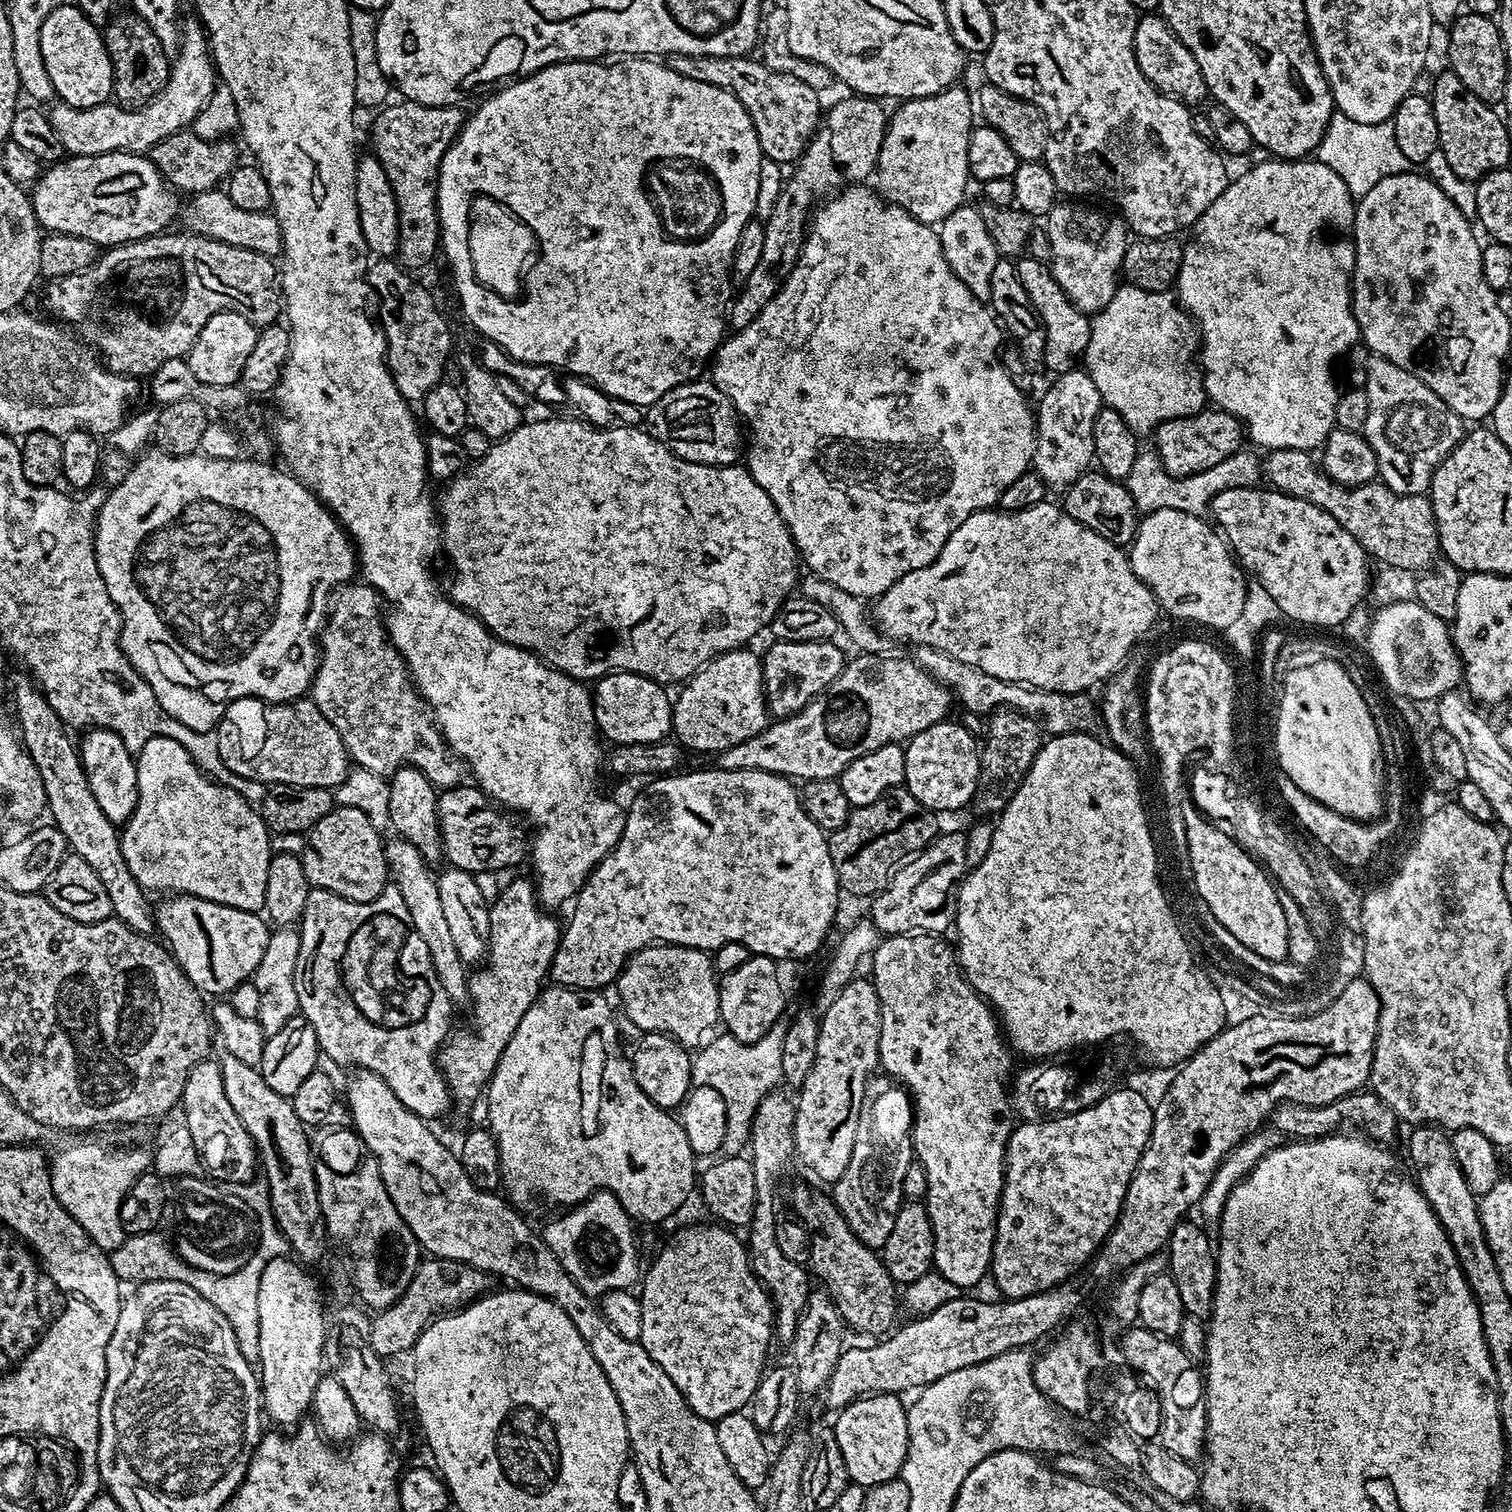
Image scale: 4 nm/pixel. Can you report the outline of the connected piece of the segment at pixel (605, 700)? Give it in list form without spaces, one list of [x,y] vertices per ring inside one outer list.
[[[610,672],[595,681],[592,709],[605,741],[618,744],[659,744],[672,732],[673,701],[656,681],[633,672]]]

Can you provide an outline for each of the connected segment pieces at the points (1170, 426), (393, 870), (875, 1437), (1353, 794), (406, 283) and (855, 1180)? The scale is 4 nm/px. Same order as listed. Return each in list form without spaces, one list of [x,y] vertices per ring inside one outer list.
[[[1208,406],[1192,416],[1170,418],[1160,424],[1156,427],[1154,439],[1154,451],[1160,458],[1161,466],[1172,476],[1189,476],[1210,470],[1210,466],[1218,466],[1218,462],[1230,458],[1230,454],[1241,451],[1246,444],[1246,433],[1237,416]]]
[[[399,838],[389,839],[384,846],[384,856],[388,860],[388,871],[391,883],[402,894],[402,902],[406,902],[406,911],[410,914],[410,922],[414,922],[414,930],[426,942],[426,950],[430,950],[430,962],[434,962],[434,974],[438,974],[438,982],[442,982],[442,990],[446,990],[446,998],[450,998],[453,1009],[467,1009],[469,969],[462,962],[458,949],[454,947],[452,935],[442,911],[442,898],[438,898],[436,876],[431,873],[429,861],[418,854],[418,850],[410,842]]]
[[[878,1392],[861,1396],[860,1399],[852,1401],[851,1404],[847,1404],[845,1408],[841,1408],[835,1413],[834,1431],[838,1450],[842,1450],[842,1458],[846,1462],[846,1470],[851,1483],[860,1484],[867,1490],[899,1477],[908,1453],[908,1410],[905,1401],[900,1400],[903,1399],[899,1395]]]
[[[1321,659],[1319,662],[1302,666],[1300,670],[1289,671],[1287,675],[1288,677],[1285,678],[1284,685],[1279,689],[1282,694],[1282,710],[1280,711],[1280,733],[1276,737],[1280,740],[1280,746],[1274,750],[1275,759],[1279,761],[1280,767],[1293,780],[1295,786],[1298,786],[1298,789],[1304,791],[1310,798],[1316,799],[1322,806],[1329,807],[1330,810],[1337,811],[1338,814],[1344,815],[1348,819],[1361,821],[1376,820],[1381,814],[1381,809],[1384,807],[1386,764],[1382,759],[1380,736],[1375,728],[1374,719],[1365,711],[1363,698],[1357,695],[1354,682],[1348,679],[1348,675],[1344,672],[1342,665],[1333,659]]]
[[[380,258],[369,267],[368,284],[378,301],[378,319],[388,344],[388,370],[398,390],[410,402],[423,401],[424,396],[444,379],[444,367],[453,355],[452,332],[436,305],[436,300],[392,258]]]
[[[887,1074],[873,1075],[868,1081],[866,1093],[866,1140],[872,1143],[868,1156],[864,1153],[863,1139],[854,1142],[854,1154],[846,1174],[834,1181],[830,1195],[838,1210],[846,1218],[850,1230],[867,1248],[883,1249],[890,1230],[894,1230],[894,1218],[906,1197],[902,1190],[902,1178],[914,1162],[912,1151],[912,1121],[914,1105],[907,1088]]]

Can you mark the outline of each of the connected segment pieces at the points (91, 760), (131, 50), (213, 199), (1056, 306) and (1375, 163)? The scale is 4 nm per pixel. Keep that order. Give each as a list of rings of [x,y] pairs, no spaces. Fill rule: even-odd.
[[[88,728],[81,736],[84,737],[79,737],[78,740],[80,761],[88,775],[90,794],[94,794],[102,814],[106,814],[106,818],[110,818],[112,824],[123,826],[131,820],[138,806],[136,756],[126,746],[126,742],[118,738],[116,732],[105,728]]]
[[[131,10],[113,15],[103,25],[102,35],[112,63],[112,91],[115,99],[126,108],[142,108],[166,86],[170,67],[169,53],[158,42],[158,34],[141,16]]]
[[[213,190],[211,192],[198,192],[191,197],[192,200],[183,205],[182,220],[189,233],[194,236],[205,236],[207,240],[224,242],[226,246],[238,246],[242,250],[254,250],[258,254],[269,258],[281,255],[284,243],[282,230],[278,226],[278,218],[271,211],[258,212],[256,210],[241,210],[230,202],[227,191]]]
[[[1024,254],[1015,261],[1018,270],[1018,282],[1022,282],[1027,297],[1030,298],[1032,309],[1038,314],[1042,326],[1046,330],[1046,350],[1044,351],[1045,369],[1049,368],[1052,374],[1071,372],[1081,363],[1086,342],[1090,342],[1090,326],[1092,321],[1089,313],[1080,312],[1066,298],[1066,290],[1058,286],[1058,278],[1054,278],[1051,267],[1034,257]]]
[[[1333,111],[1330,122],[1322,134],[1320,144],[1314,153],[1315,159],[1330,166],[1342,182],[1346,182],[1346,190],[1354,198],[1364,196],[1382,178],[1390,178],[1394,174],[1406,174],[1413,171],[1414,165],[1402,155],[1398,142],[1394,142],[1394,126],[1386,124],[1363,124],[1348,120],[1346,114]]]

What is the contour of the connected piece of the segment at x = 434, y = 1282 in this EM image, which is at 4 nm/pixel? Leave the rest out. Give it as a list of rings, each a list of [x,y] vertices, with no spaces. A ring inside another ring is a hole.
[[[435,1258],[421,1259],[410,1286],[406,1286],[404,1293],[390,1307],[375,1313],[372,1328],[366,1337],[367,1343],[370,1348],[372,1344],[373,1350],[380,1356],[411,1353],[424,1329],[432,1323],[434,1314],[454,1312],[463,1308],[465,1304],[479,1300],[489,1291],[488,1283],[490,1283],[488,1273],[469,1264]]]

